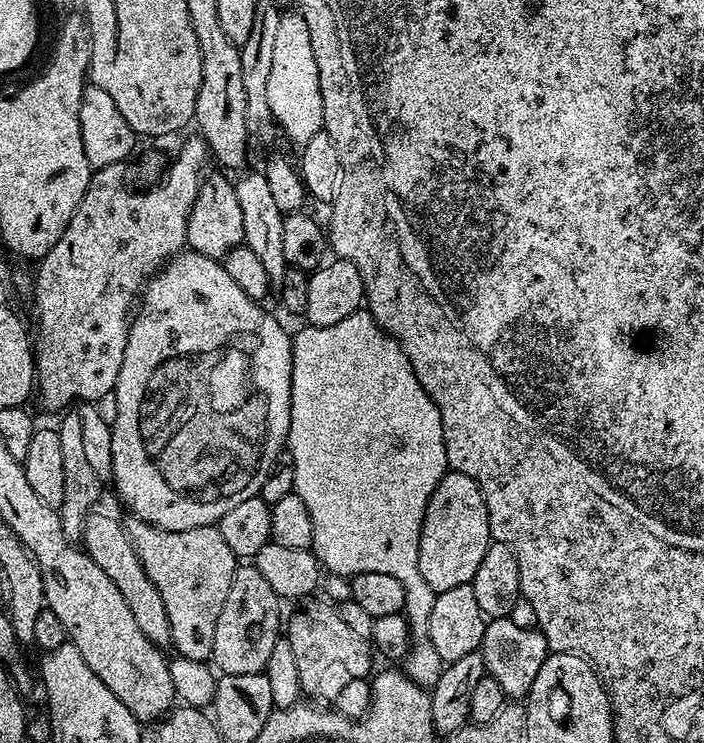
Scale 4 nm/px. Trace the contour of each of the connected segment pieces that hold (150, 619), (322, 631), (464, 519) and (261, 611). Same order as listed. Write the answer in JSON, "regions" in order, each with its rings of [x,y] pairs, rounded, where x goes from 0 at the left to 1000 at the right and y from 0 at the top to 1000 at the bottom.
{"regions":[[[[132,686],[119,704],[119,719],[116,723],[116,738],[125,748],[145,762],[145,769],[168,789],[185,828],[190,830],[193,840],[202,847],[202,853],[213,859],[222,871],[233,875],[244,865],[241,853],[241,832],[236,832],[236,816],[230,812],[230,799],[224,799],[224,791],[202,767],[202,756],[190,740],[190,735],[182,723],[180,709],[169,705],[159,694],[146,694],[142,686]]],[[[460,808],[446,809],[426,820],[411,840],[408,836],[406,859],[416,871],[428,933],[452,945],[472,945],[497,918],[521,914],[527,908],[528,875],[520,861],[510,859],[486,836],[476,814]]],[[[632,635],[605,681],[591,739],[591,758],[594,767],[599,767],[599,778],[605,778],[605,789],[632,797],[645,794],[645,789],[669,786],[697,727],[690,676],[673,643],[655,635]]],[[[337,763],[327,783],[327,799],[321,799],[321,812],[315,816],[315,826],[310,826],[300,892],[321,910],[375,904],[384,891],[384,880],[389,880],[389,864],[401,856],[398,817],[398,803],[389,799],[384,783],[372,778],[365,764]]]]}

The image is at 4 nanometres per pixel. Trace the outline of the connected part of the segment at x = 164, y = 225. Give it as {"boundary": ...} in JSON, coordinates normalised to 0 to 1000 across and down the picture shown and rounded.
{"boundary":[[[274,180],[273,184],[268,186],[267,190],[263,191],[261,195],[256,199],[256,206],[250,210],[250,217],[246,218],[244,222],[237,222],[236,230],[226,238],[224,245],[217,246],[217,253],[210,253],[206,258],[192,258],[190,254],[182,253],[182,248],[176,244],[176,229],[179,229],[176,221],[158,221],[156,223],[151,223],[149,226],[135,227],[131,233],[131,238],[128,240],[128,245],[125,246],[125,254],[122,256],[122,261],[116,261],[116,272],[111,272],[111,283],[105,283],[105,288],[99,293],[99,299],[94,304],[94,310],[88,315],[88,320],[82,320],[82,326],[77,326],[77,331],[71,335],[71,338],[63,343],[63,349],[55,351],[54,359],[57,361],[53,366],[48,366],[48,394],[51,393],[51,447],[48,441],[48,478],[51,482],[51,520],[50,526],[54,529],[54,538],[57,533],[57,544],[63,549],[70,549],[71,553],[84,556],[87,552],[84,549],[91,549],[95,546],[101,538],[108,538],[107,541],[136,541],[148,530],[156,530],[158,528],[163,528],[165,515],[168,514],[168,498],[173,498],[173,476],[179,476],[179,460],[182,459],[182,437],[185,435],[185,427],[190,420],[190,410],[195,408],[196,400],[200,397],[202,389],[207,381],[207,378],[220,371],[223,366],[227,365],[229,361],[233,359],[234,355],[239,354],[240,350],[244,349],[246,345],[250,343],[251,339],[257,338],[263,332],[264,328],[264,299],[270,293],[270,283],[276,277],[276,266],[281,261],[281,256],[284,254],[284,244],[287,241],[287,233],[291,230],[290,219],[297,219],[298,206],[295,203],[295,195],[290,192],[288,187],[283,182]]]}

